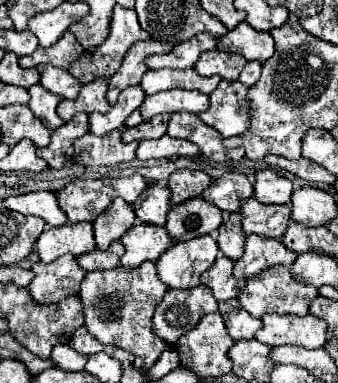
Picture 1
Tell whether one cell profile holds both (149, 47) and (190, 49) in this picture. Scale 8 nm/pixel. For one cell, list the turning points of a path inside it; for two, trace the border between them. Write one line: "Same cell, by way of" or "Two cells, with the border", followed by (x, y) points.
Two cells, with the border (148, 69), (145, 60), (149, 56), (171, 53), (174, 47)

